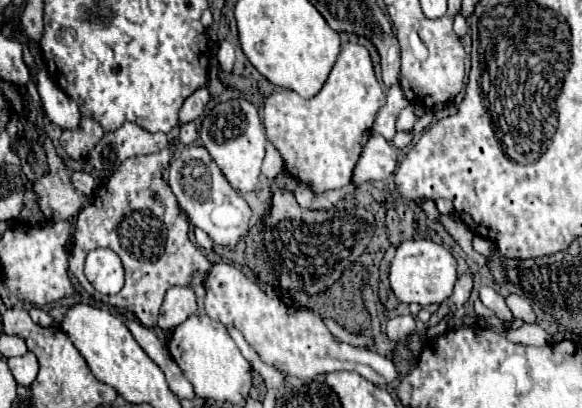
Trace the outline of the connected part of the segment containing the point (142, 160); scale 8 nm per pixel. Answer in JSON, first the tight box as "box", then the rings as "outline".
{"box":[70,149,210,327],"outline":[[[162,149],[162,153],[156,155],[126,159],[108,183],[96,191],[94,201],[78,215],[74,225],[74,245],[70,251],[70,271],[92,296],[96,295],[96,291],[84,277],[84,255],[96,247],[116,251],[126,269],[126,285],[118,293],[118,299],[100,301],[130,311],[146,327],[156,325],[168,287],[186,287],[194,271],[206,273],[210,269],[210,261],[192,245],[188,237],[190,227],[188,221],[180,217],[180,207],[174,193],[162,181],[162,171],[172,157],[174,155],[170,149]]]}

